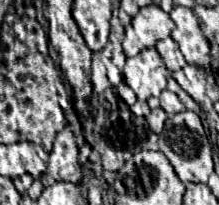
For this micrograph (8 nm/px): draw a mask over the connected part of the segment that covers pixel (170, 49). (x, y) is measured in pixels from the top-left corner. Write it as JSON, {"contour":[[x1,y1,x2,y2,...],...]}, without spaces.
{"contour":[[165,38,161,42,157,42,157,52,161,54,165,66,175,72,175,70,181,70,186,65,186,61,181,52,179,52,179,46,173,42,173,38]]}

